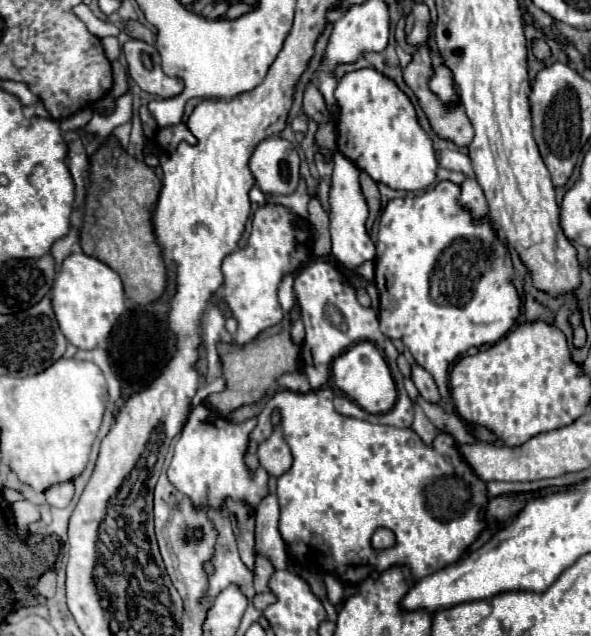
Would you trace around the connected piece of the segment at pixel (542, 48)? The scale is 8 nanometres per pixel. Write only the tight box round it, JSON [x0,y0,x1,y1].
[533,39,551,61]

